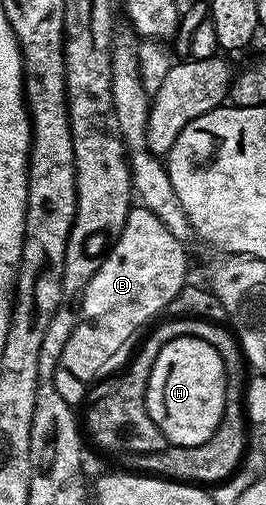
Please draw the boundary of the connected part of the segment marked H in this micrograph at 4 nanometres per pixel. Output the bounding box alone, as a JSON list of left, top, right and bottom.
[146,337,225,447]

